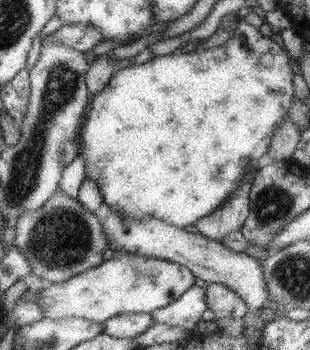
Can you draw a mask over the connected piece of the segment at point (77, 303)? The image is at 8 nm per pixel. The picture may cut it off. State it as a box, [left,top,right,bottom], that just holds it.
[37,254,195,324]

